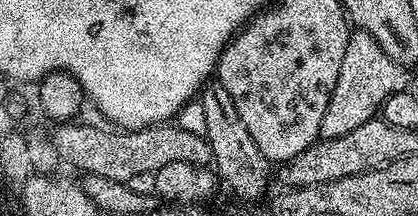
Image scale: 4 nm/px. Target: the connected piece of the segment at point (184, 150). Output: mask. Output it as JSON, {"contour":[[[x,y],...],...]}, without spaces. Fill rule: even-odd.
{"contour":[[[59,123],[50,136],[50,144],[60,159],[82,170],[85,175],[127,183],[139,173],[156,173],[166,164],[182,162],[208,166],[212,162],[211,143],[203,135],[188,132],[176,124],[157,124],[131,131],[108,131],[84,125],[88,124]]]}

